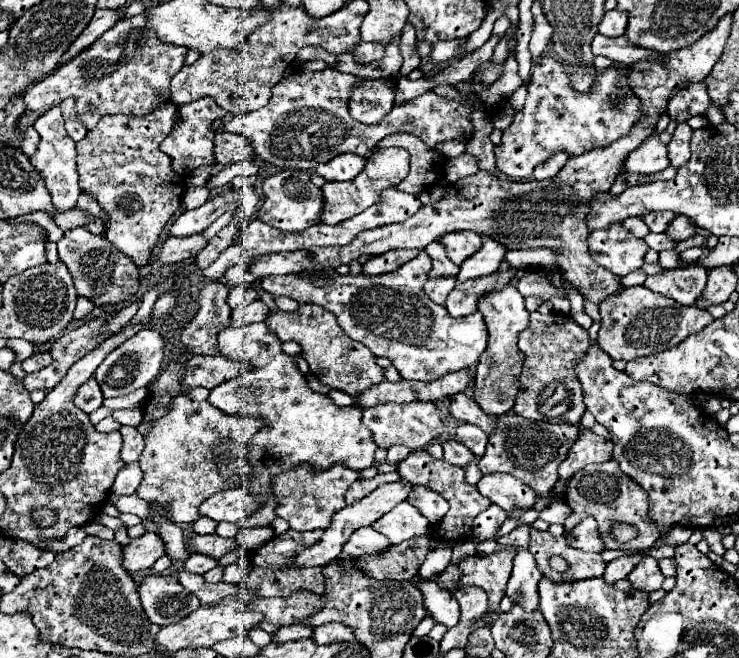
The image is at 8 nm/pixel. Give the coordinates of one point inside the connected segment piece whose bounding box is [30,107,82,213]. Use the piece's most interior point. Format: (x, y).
(55, 159)

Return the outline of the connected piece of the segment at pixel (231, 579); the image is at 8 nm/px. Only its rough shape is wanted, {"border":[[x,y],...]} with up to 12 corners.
{"border":[[242,563],[224,569],[222,581],[240,585],[248,569]]}

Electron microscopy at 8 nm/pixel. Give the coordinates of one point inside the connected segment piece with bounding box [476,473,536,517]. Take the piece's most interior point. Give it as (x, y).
(504, 490)

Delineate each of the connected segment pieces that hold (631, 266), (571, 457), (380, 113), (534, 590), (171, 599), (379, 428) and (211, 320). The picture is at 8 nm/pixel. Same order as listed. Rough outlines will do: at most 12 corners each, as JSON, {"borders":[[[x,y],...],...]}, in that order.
{"borders":[[[620,223],[590,233],[592,259],[614,275],[640,269],[646,243]],[[584,429],[560,463],[568,481],[586,465],[612,459],[612,441]],[[398,77],[364,79],[350,91],[348,109],[372,125],[394,107]],[[528,547],[514,549],[506,595],[538,609],[542,573]],[[174,575],[144,577],[138,593],[156,625],[200,607]],[[432,401],[352,407],[376,445],[424,449],[442,433]],[[224,281],[200,289],[200,309],[182,331],[190,353],[216,355],[228,327]]]}

